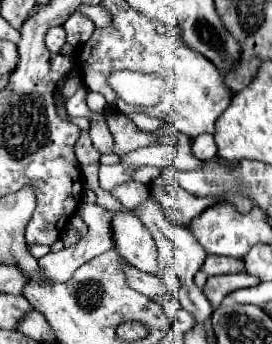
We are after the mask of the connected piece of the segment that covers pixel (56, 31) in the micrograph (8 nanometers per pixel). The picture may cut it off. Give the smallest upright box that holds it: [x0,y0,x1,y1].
[45,26,65,52]

